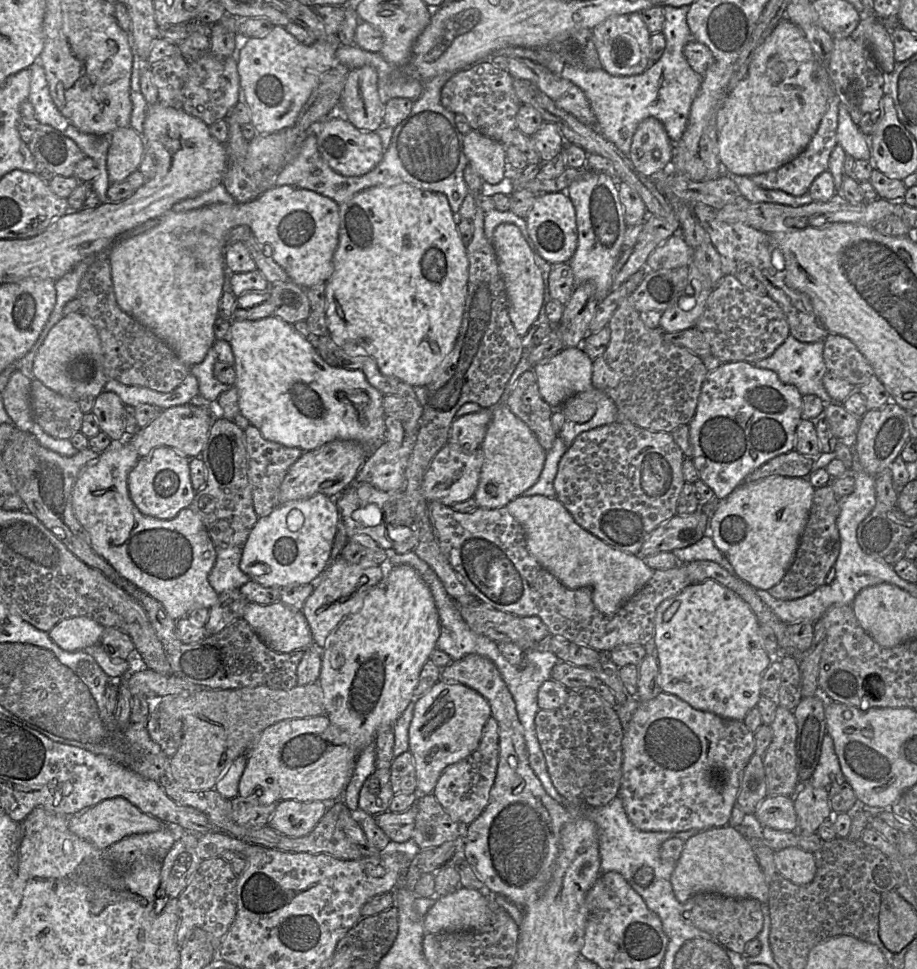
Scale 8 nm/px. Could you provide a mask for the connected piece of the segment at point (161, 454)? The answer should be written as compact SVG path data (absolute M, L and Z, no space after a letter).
M166 446L156 447L146 456L139 457L136 466L128 473L127 487L132 502L143 515L160 520L171 520L180 510L189 508L196 493L191 485L190 459L192 458L183 456L175 449Z

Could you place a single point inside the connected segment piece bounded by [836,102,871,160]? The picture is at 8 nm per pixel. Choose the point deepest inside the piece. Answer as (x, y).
(854, 143)

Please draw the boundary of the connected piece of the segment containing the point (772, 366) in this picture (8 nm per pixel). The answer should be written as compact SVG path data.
M790 335L772 357L752 364L760 369L774 371L782 383L795 386L802 397L812 394L825 404L833 403L823 386L823 377L828 372L823 359L823 348L824 341L803 343Z

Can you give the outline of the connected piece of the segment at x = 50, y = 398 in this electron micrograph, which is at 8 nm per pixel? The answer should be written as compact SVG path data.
M33 378L30 383L32 418L54 439L70 439L81 428L83 413L76 401L50 390Z

